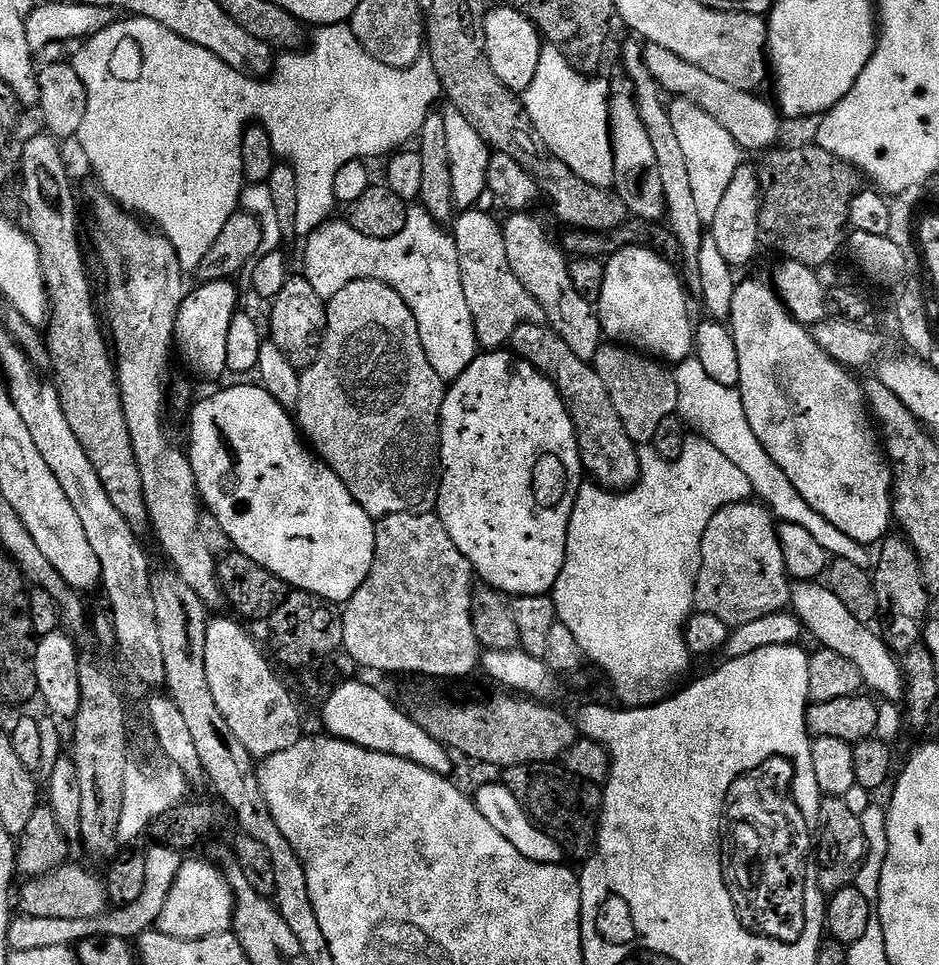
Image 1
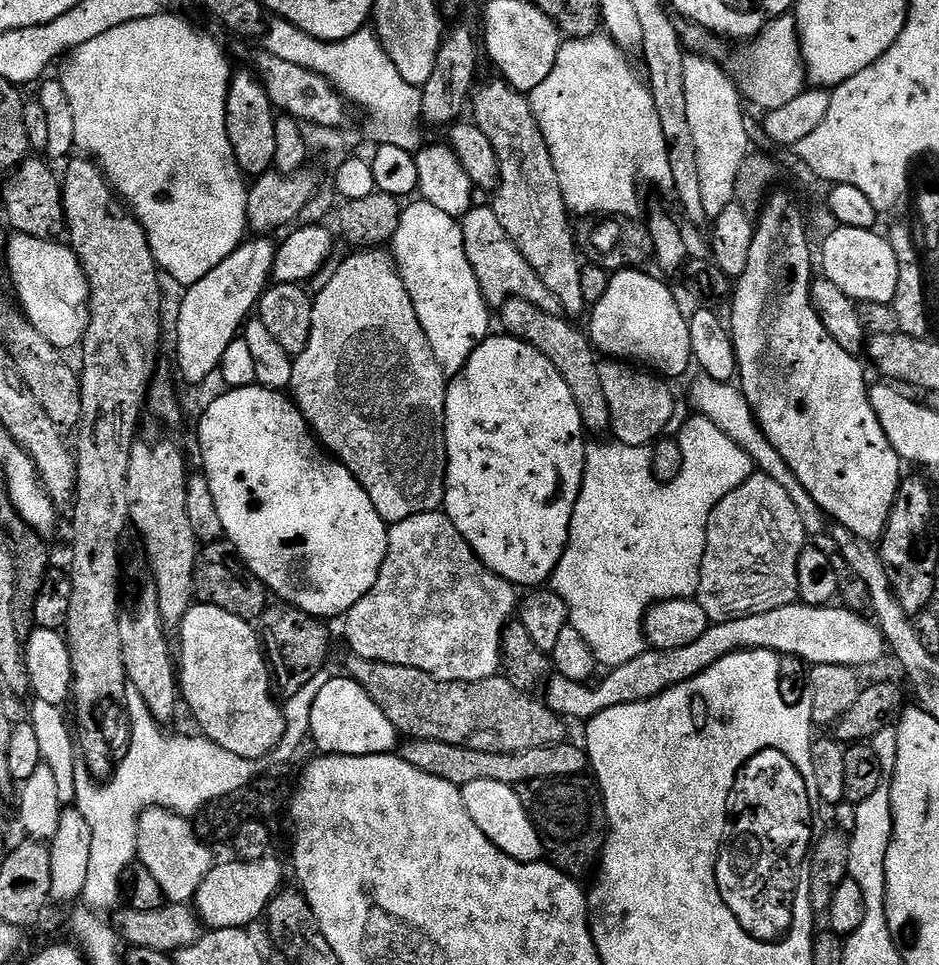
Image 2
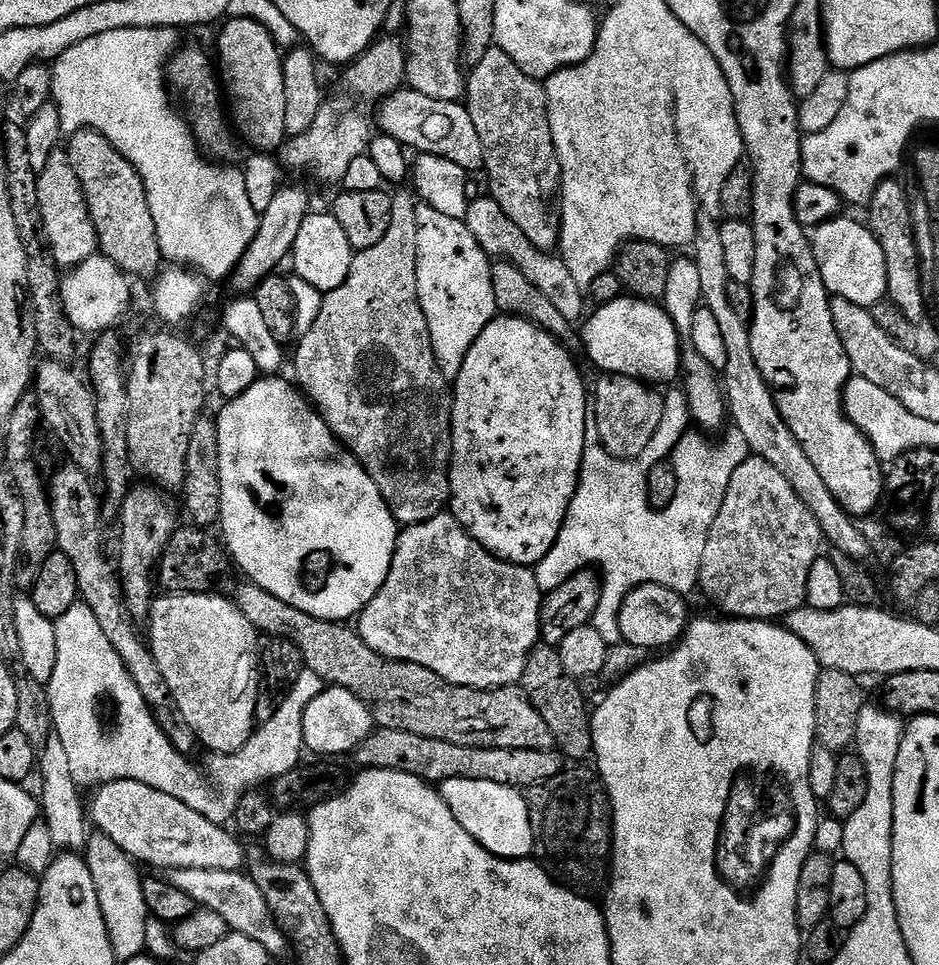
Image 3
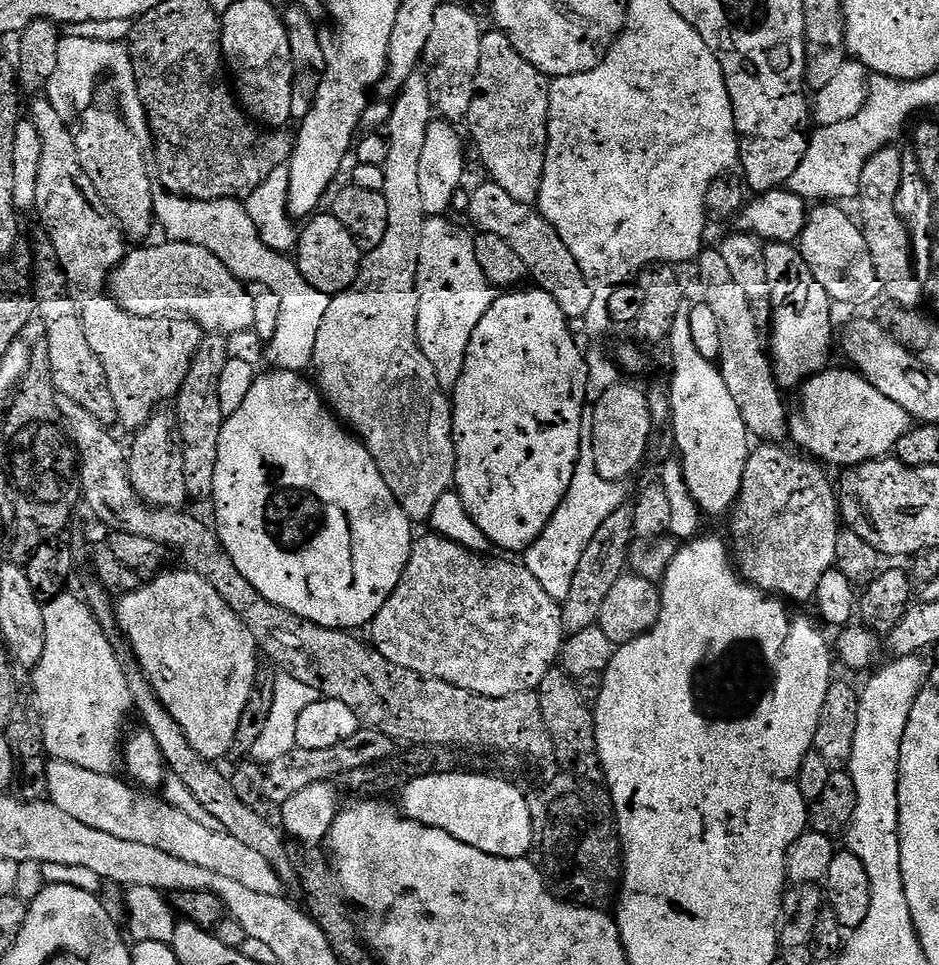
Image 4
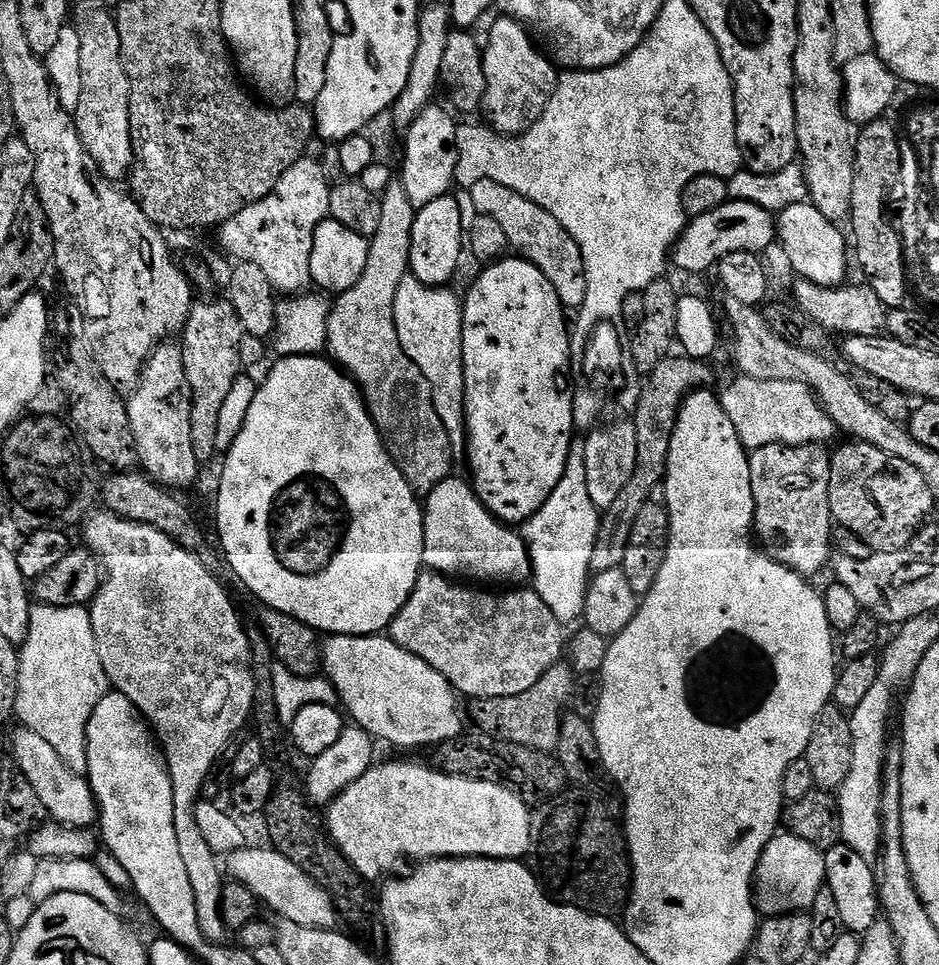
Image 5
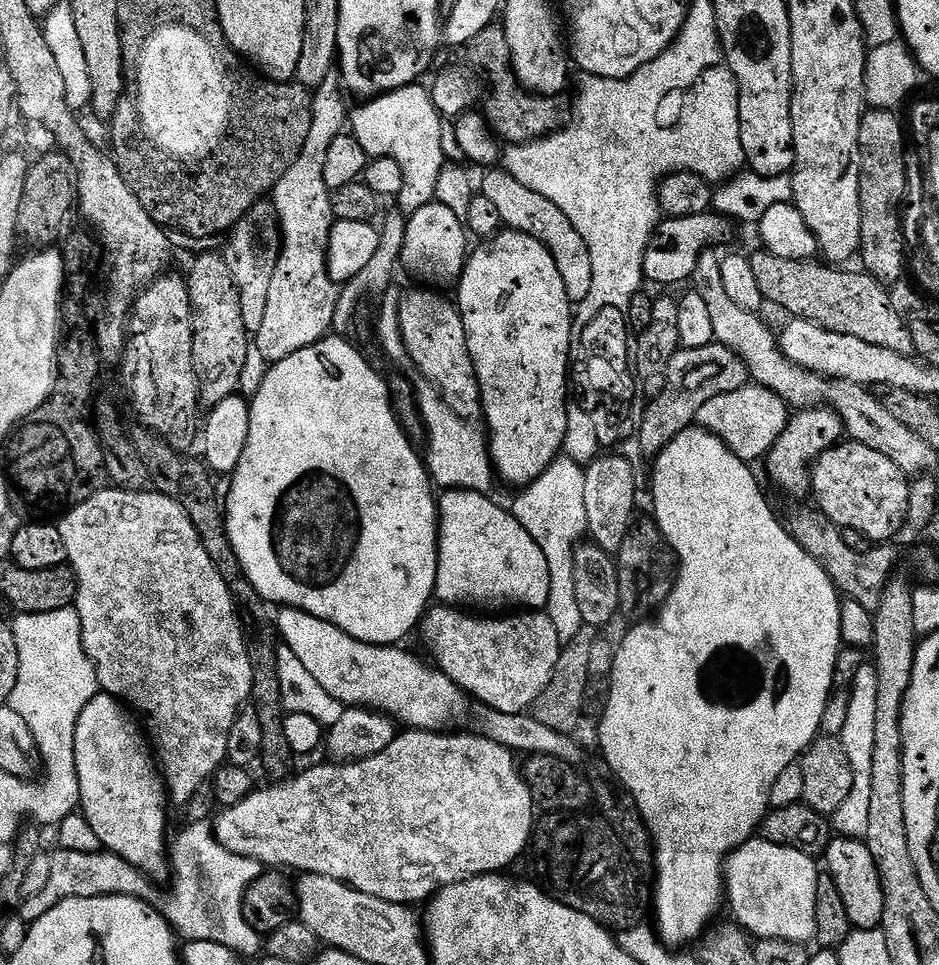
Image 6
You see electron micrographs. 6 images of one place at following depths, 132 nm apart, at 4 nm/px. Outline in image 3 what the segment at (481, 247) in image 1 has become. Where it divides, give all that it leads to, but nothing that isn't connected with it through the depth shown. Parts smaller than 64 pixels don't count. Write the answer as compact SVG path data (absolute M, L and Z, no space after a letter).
M483 194L477 201L469 203L466 223L470 234L478 238L478 246L482 246L484 253L490 258L507 260L518 270L522 270L522 274L526 274L526 278L530 278L530 282L534 282L534 286L538 286L538 290L542 290L542 294L550 298L550 303L562 313L562 318L573 322L585 319L586 292L578 286L578 282L574 282L566 262L559 255L534 246L534 242L530 242L530 238L526 238L526 234L522 234L522 230L518 230L518 226L514 226L510 218L506 218L506 210L502 210L502 206L498 206L491 195Z

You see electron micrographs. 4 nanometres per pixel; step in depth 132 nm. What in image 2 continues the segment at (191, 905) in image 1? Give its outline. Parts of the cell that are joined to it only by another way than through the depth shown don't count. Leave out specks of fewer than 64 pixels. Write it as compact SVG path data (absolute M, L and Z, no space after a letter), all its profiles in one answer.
M276 854L263 856L261 860L229 859L229 864L217 863L206 874L202 886L198 886L194 897L194 907L200 913L201 921L209 929L247 929L256 919L263 917L268 904L281 891L284 868Z

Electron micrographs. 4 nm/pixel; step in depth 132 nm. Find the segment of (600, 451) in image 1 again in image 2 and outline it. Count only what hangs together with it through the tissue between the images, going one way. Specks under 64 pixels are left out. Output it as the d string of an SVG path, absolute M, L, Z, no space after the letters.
M522 298L508 300L499 310L500 324L507 335L518 338L530 346L534 346L566 378L566 386L570 386L570 394L578 402L578 414L582 414L582 422L589 433L605 432L611 429L610 408L606 406L606 394L602 394L602 378L598 378L601 361L589 337L575 328L571 319L563 315L546 314L546 310L538 310L534 302L526 302Z

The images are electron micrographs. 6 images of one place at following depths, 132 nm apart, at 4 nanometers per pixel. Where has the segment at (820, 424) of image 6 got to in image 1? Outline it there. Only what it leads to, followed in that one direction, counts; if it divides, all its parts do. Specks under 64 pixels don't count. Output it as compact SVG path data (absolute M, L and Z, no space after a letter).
M745 502L718 510L702 538L695 611L722 614L725 624L739 626L785 611L791 598L792 584L782 558L778 521L771 509L760 502Z

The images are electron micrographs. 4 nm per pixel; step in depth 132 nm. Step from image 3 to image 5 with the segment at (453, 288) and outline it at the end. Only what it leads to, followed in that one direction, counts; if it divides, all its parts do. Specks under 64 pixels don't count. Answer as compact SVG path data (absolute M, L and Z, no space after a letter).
M413 275L402 278L402 286L398 286L398 298L394 298L394 326L398 330L398 342L402 342L402 350L426 374L426 382L430 382L434 394L434 410L438 410L438 418L442 418L442 426L450 434L453 449L460 450L466 444L466 378L462 362L462 326L464 325L464 306L461 297L451 292L452 288L428 287Z

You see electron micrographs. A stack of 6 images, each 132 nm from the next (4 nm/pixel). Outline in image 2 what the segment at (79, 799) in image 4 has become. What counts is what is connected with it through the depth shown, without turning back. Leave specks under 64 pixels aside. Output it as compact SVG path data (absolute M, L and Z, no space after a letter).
M148 808L140 815L138 834L136 835L136 855L139 863L144 864L146 870L150 870L150 874L154 874L158 886L162 886L167 903L186 904L195 897L198 886L202 886L206 874L214 866L212 852L207 847L211 848L201 837L196 835L193 821L180 816L177 812L172 812L168 808Z

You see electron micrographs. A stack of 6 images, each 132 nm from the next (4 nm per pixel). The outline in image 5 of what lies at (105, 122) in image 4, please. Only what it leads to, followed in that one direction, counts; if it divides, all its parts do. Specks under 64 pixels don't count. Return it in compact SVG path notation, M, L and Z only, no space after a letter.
M80 8L74 12L74 27L78 42L82 42L82 98L74 113L76 129L86 146L86 150L100 167L106 179L120 182L134 167L132 151L132 131L130 130L130 78L122 62L122 38L118 34L115 15L104 8Z

